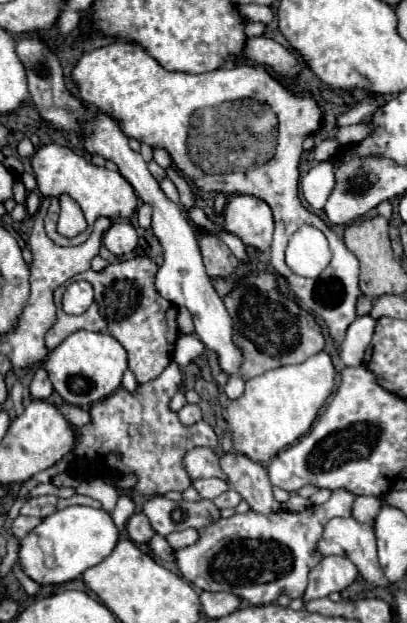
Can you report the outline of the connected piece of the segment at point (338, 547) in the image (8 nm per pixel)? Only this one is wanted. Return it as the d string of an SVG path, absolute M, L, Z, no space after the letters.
M333 518L325 526L317 550L321 556L337 554L349 558L357 566L359 574L373 586L391 586L377 560L377 546L371 524L359 524L355 518Z

